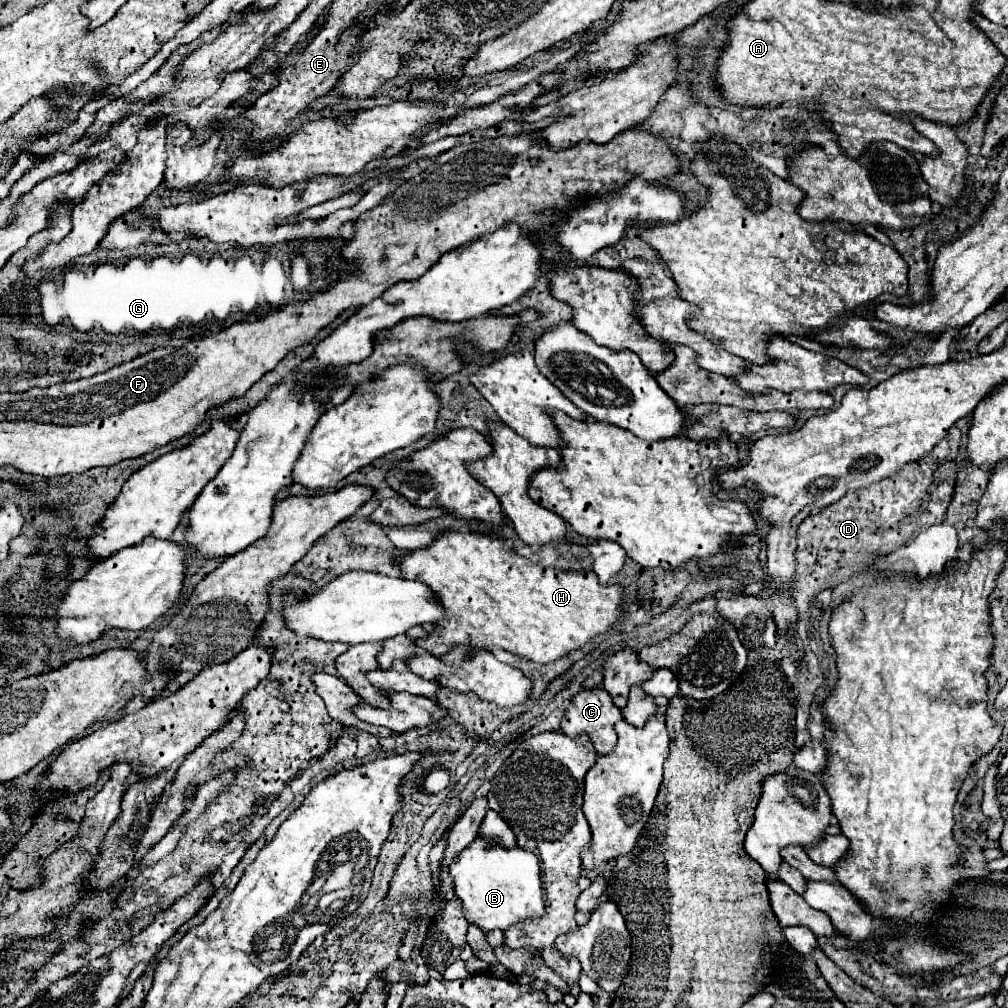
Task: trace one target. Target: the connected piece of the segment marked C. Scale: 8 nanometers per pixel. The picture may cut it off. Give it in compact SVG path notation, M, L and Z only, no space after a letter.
M605 688L595 690L581 690L569 704L561 730L577 738L587 734L597 750L597 754L609 754L617 744L615 724L623 720L623 712L613 706Z

